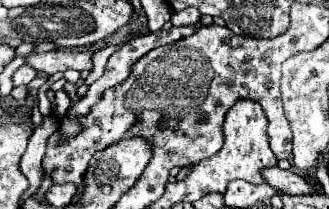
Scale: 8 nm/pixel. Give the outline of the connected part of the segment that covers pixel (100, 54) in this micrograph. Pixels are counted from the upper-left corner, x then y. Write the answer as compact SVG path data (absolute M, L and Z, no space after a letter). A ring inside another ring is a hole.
M121 45L107 46L100 49L101 51L94 52L92 59L93 69L85 80L86 85L90 86L103 75L109 57L120 47Z

